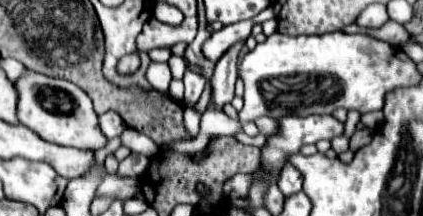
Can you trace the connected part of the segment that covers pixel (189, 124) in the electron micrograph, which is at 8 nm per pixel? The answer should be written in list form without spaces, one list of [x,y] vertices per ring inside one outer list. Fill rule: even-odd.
[[[186,106],[186,112],[184,112],[184,122],[186,122],[186,128],[190,130],[192,136],[198,134],[198,124],[200,124],[200,112],[192,106]]]

